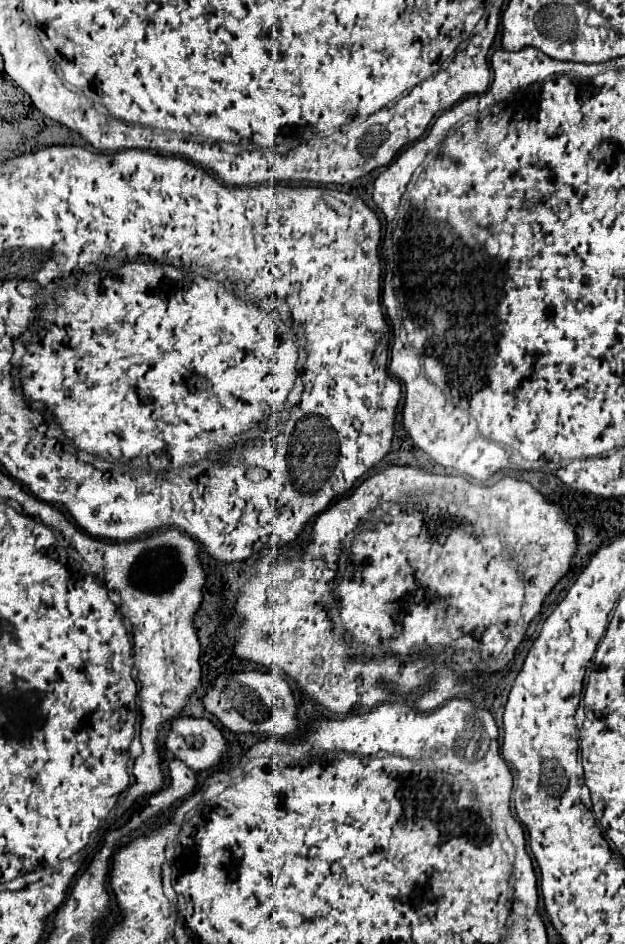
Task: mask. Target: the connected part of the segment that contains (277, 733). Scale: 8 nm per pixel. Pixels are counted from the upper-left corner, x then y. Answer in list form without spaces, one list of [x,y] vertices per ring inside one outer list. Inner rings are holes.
[[[243,671],[217,675],[201,701],[205,711],[215,715],[227,729],[235,733],[265,733],[273,739],[283,739],[297,731],[293,691],[281,673]]]

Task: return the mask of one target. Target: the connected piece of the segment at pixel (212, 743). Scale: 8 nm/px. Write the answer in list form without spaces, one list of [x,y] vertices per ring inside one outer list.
[[[175,717],[165,737],[165,747],[193,771],[203,771],[221,763],[227,741],[209,719]]]

